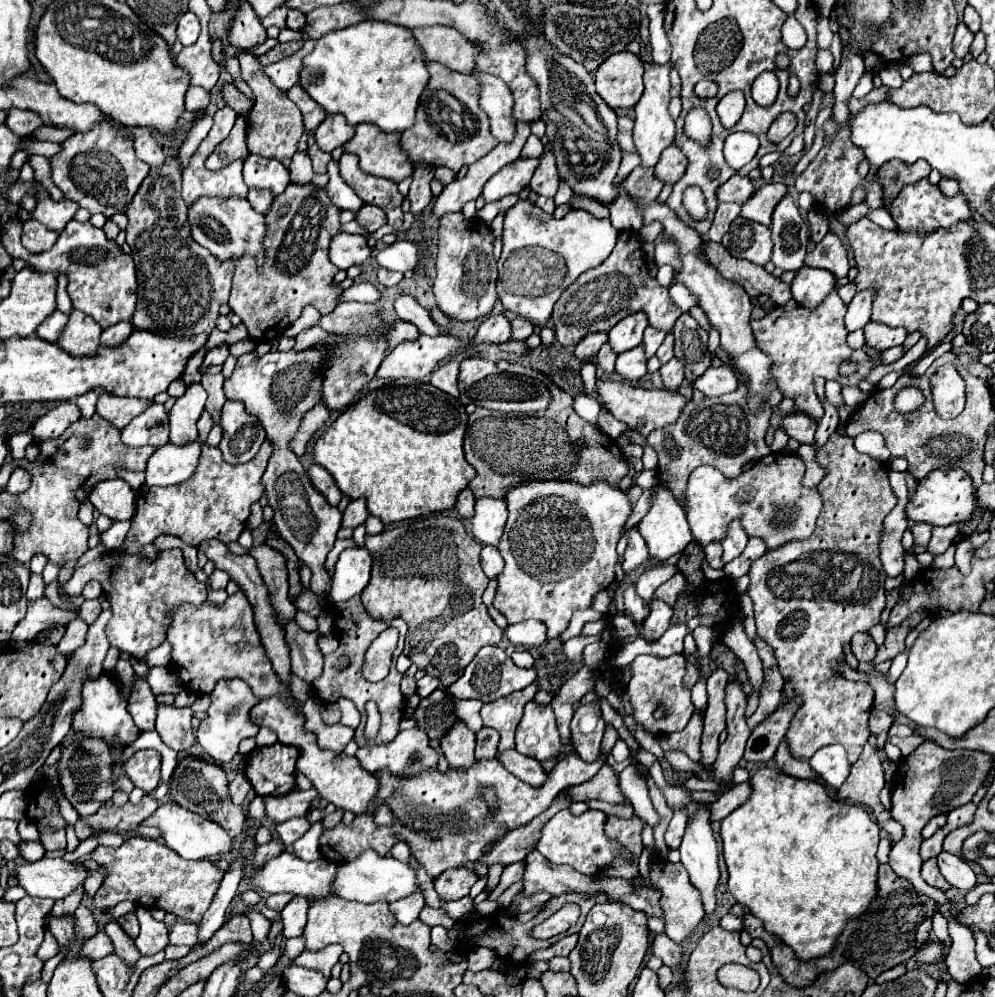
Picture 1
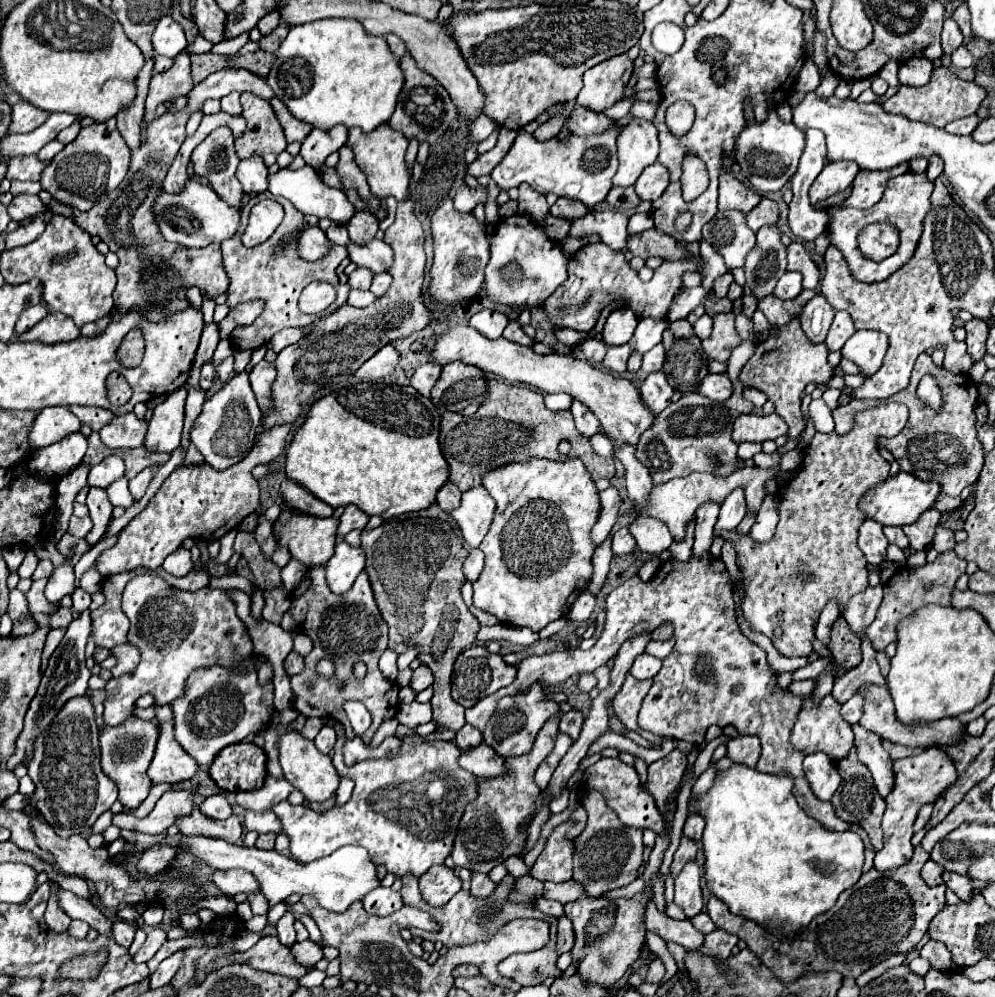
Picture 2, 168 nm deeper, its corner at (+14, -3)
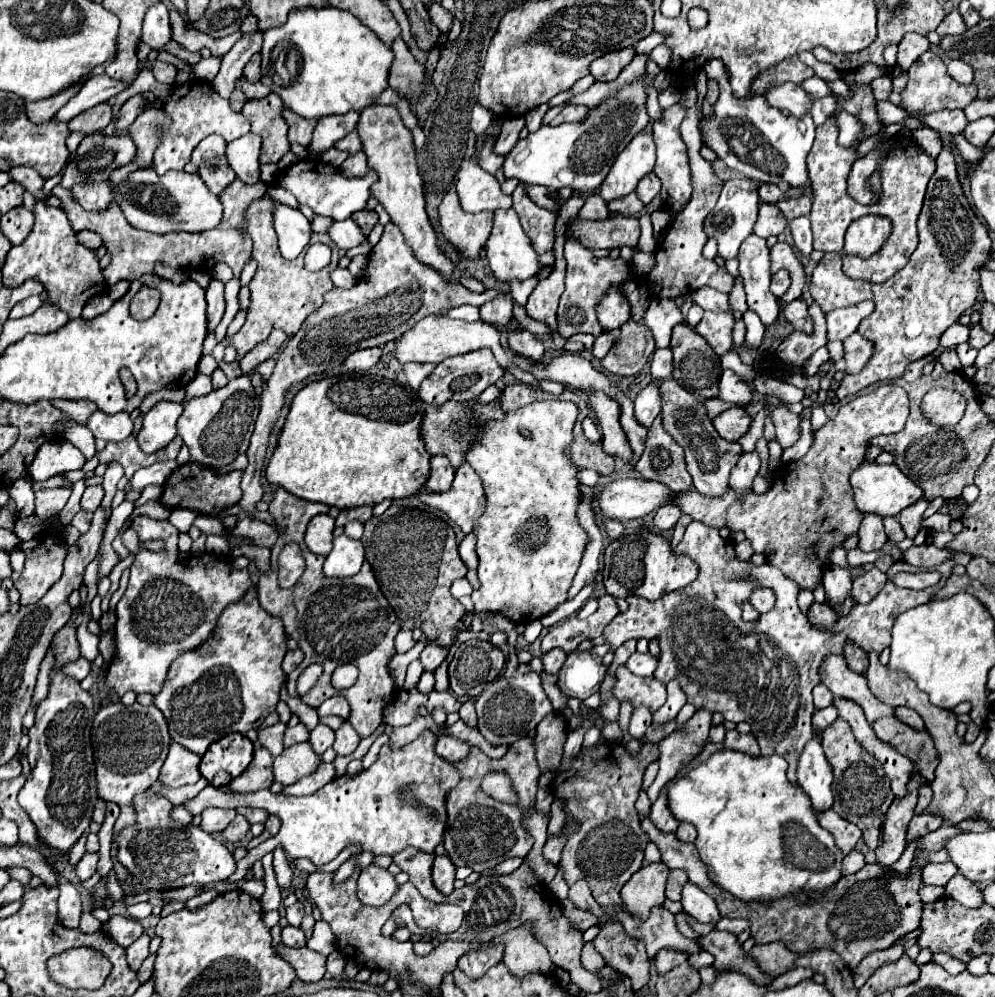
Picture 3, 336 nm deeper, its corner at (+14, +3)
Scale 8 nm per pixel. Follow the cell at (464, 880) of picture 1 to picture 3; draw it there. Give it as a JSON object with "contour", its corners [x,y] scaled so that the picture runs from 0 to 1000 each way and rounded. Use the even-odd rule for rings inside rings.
{"contour":[[[438,860],[436,868],[434,868],[434,884],[436,890],[444,896],[444,898],[452,898],[456,892],[456,878],[458,878],[458,870],[450,860]]]}

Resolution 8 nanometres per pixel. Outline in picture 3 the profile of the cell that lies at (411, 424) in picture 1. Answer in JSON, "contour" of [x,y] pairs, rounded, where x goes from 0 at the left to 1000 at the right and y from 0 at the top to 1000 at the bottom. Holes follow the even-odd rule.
{"contour":[[[354,374],[316,382],[299,392],[293,402],[279,448],[267,468],[267,480],[302,501],[338,507],[340,511],[416,498],[424,492],[432,476],[432,456],[422,436],[426,410],[428,404],[420,400],[414,388],[374,374]]]}

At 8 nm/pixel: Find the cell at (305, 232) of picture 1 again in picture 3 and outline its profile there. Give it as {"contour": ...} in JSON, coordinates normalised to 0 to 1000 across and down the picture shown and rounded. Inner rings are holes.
{"contour":[[[265,196],[261,200],[255,200],[249,206],[249,212],[245,214],[245,232],[255,242],[253,260],[259,264],[259,270],[249,286],[253,304],[247,316],[247,324],[233,340],[233,346],[239,350],[239,360],[245,354],[249,354],[253,348],[257,348],[257,344],[269,340],[273,330],[283,330],[287,336],[295,336],[302,330],[302,326],[308,322],[308,318],[322,308],[322,304],[326,302],[326,294],[336,290],[332,274],[334,268],[340,266],[340,248],[334,244],[330,235],[314,234],[310,247],[322,243],[334,250],[334,264],[320,274],[308,272],[305,260],[308,250],[295,262],[285,260],[279,250],[277,232],[273,228],[273,204],[275,200],[271,196]]]}

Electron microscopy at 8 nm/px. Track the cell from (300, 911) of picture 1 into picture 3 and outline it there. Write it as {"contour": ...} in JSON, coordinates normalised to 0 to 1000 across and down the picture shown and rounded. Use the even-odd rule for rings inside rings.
{"contour":[[[287,928],[283,932],[283,946],[289,948],[289,950],[306,950],[308,948],[308,942],[306,942],[304,932],[293,930],[293,928]]]}

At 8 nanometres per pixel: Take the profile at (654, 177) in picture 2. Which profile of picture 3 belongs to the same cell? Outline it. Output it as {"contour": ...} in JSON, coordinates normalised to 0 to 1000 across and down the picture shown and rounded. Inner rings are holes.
{"contour":[[[657,172],[651,174],[651,176],[647,176],[647,180],[639,188],[639,194],[641,194],[643,202],[645,204],[653,204],[663,194],[663,186],[665,184],[663,184],[663,180],[661,180],[661,176]]]}

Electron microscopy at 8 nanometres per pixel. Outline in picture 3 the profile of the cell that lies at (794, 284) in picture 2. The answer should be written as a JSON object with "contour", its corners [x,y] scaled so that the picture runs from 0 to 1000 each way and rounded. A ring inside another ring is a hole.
{"contour":[[[784,270],[782,274],[776,276],[776,286],[774,286],[774,292],[784,300],[794,288],[794,276],[790,270]]]}

